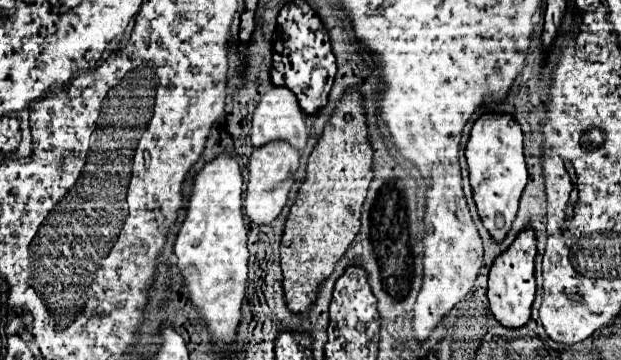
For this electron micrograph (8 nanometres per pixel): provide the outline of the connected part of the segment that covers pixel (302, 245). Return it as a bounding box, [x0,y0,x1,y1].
[279,89,373,313]

